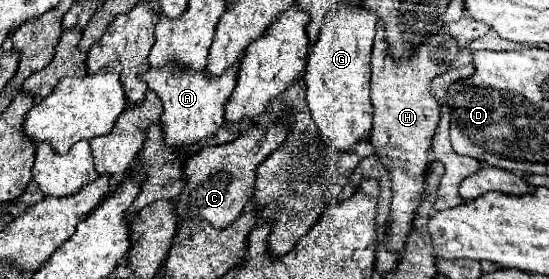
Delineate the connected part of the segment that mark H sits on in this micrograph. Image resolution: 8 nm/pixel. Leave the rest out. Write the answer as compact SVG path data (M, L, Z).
M380 20L376 26L372 48L372 146L376 148L382 164L392 174L392 208L390 208L390 248L400 254L406 236L412 230L416 208L422 202L424 176L430 164L432 136L440 120L440 104L430 92L430 82L448 72L458 58L460 44L450 34L450 26L440 28L428 42L422 42L408 58L394 58L386 44L386 26Z

